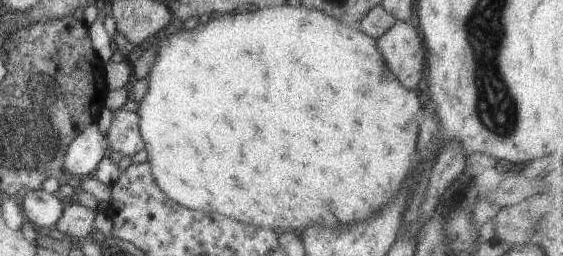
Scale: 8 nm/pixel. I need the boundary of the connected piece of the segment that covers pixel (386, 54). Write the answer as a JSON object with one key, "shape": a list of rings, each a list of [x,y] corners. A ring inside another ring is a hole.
{"shape":[[[404,21],[395,22],[376,40],[386,66],[402,86],[416,86],[422,76],[424,60],[423,42],[420,42],[416,29]]]}

